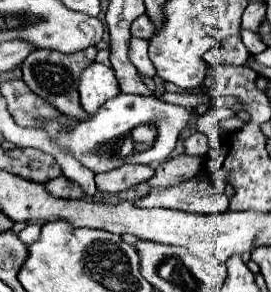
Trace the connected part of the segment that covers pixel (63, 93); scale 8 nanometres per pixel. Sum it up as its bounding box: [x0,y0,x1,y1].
[22,47,98,121]

